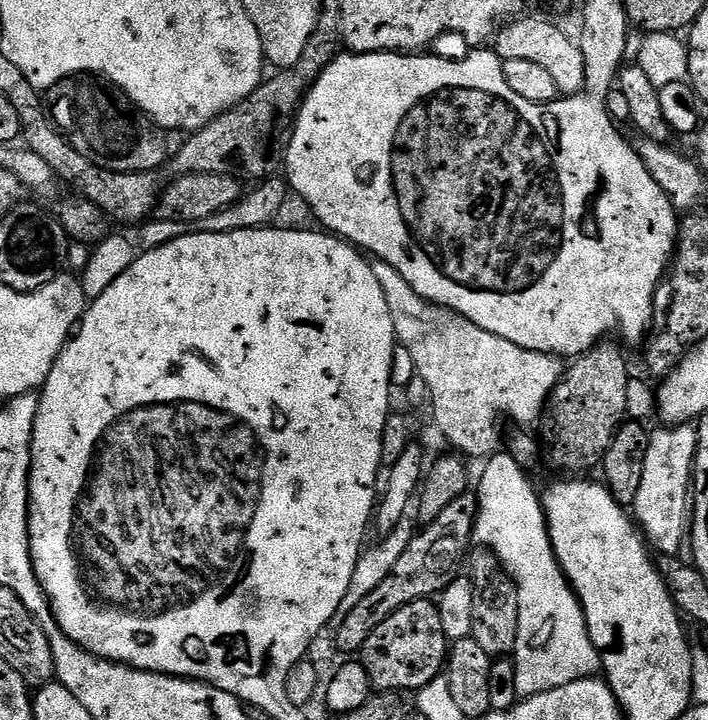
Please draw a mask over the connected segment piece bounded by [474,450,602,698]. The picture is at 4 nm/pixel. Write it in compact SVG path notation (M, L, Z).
M501 450L494 456L487 457L484 473L480 476L480 488L478 487L478 499L480 501L480 509L476 515L476 530L474 540L481 549L487 550L495 554L500 559L500 564L507 572L508 577L516 584L518 590L518 638L516 639L516 650L514 653L514 663L516 666L516 677L518 678L518 694L521 698L537 696L543 692L554 690L558 686L566 686L570 682L578 682L579 680L587 680L595 677L601 671L600 655L594 646L594 642L590 642L588 637L588 627L586 626L586 618L584 617L584 607L580 604L580 599L576 597L572 591L572 585L568 579L564 577L564 572L560 569L558 558L552 549L552 540L548 536L548 521L544 515L544 506L538 492L532 489L532 484L528 481L525 465L519 464L511 454L511 451Z

